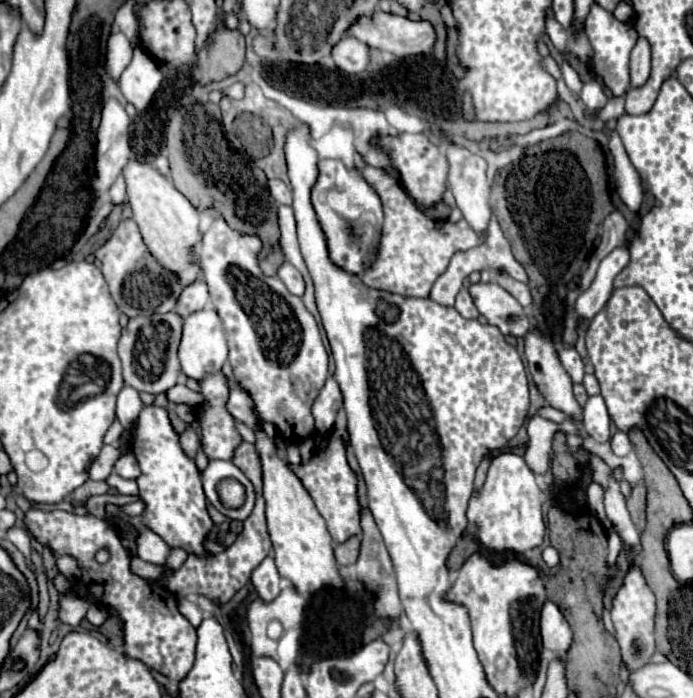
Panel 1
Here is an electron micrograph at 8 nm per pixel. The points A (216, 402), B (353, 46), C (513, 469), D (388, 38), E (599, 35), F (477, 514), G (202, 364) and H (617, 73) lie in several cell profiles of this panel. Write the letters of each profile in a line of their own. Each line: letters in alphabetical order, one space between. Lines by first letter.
A
B
C F
D
E H
G

